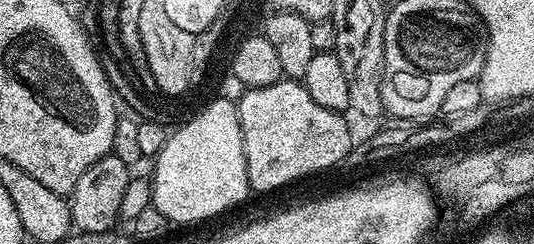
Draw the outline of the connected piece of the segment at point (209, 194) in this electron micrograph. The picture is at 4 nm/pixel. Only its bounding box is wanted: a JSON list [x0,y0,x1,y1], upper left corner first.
[151,97,249,225]

